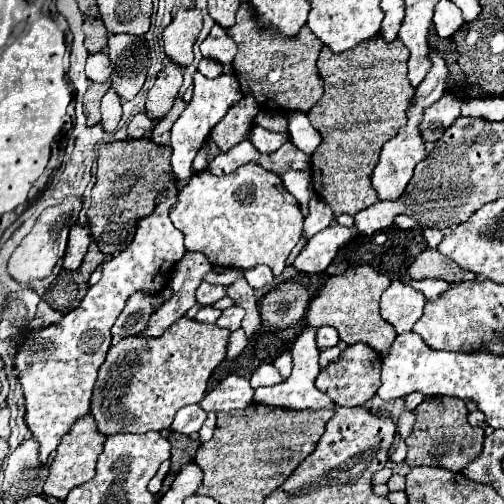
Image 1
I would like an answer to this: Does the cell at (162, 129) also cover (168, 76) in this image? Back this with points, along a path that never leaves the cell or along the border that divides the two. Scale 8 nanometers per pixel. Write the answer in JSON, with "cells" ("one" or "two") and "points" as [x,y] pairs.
{"cells":"two","points":[[157,121],[160,120],[160,118],[166,116],[166,114],[168,114],[168,112],[172,109],[174,102],[177,100],[177,97],[179,97]]}

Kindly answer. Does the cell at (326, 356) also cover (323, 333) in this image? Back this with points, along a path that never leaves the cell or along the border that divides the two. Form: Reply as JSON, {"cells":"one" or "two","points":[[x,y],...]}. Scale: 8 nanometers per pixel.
{"cells":"two","points":[[320,350],[325,350],[326,348],[333,348],[334,346],[341,344]]}

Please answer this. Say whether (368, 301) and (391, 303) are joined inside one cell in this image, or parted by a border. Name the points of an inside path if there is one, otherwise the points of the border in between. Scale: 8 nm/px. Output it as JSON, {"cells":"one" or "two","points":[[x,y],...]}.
{"cells":"two","points":[[392,280],[390,287],[382,294],[379,311],[380,316],[389,325],[393,326],[397,335]]}

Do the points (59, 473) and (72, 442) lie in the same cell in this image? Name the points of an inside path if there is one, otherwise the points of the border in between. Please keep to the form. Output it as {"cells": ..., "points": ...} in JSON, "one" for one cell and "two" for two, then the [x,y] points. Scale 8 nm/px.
{"cells":"one","points":[[71,459]]}

